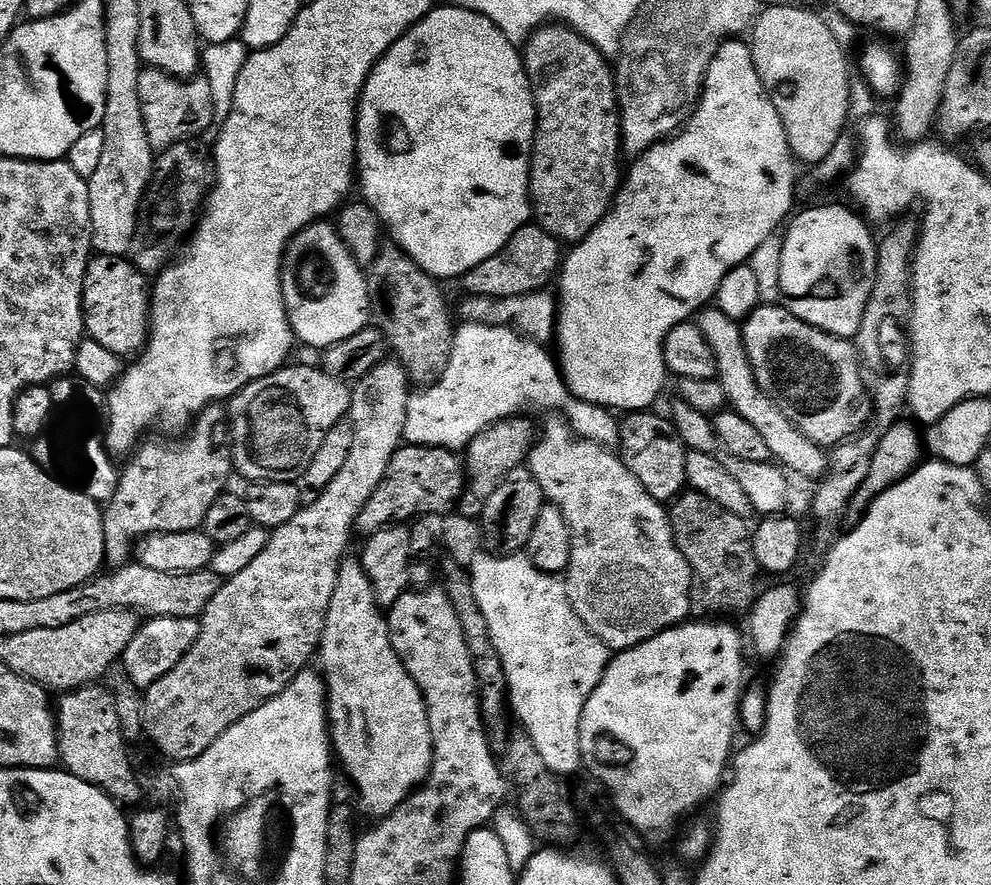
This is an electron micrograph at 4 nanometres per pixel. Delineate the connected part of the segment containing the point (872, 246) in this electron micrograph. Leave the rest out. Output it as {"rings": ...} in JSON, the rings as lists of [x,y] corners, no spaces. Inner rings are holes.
{"rings":[[[820,204],[798,212],[787,225],[788,233],[782,236],[783,307],[831,336],[855,338],[876,277],[877,237],[872,237],[869,221],[859,211],[851,212],[840,204]]]}

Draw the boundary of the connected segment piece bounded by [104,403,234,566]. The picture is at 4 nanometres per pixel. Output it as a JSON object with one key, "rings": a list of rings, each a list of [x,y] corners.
{"rings":[[[223,403],[211,404],[205,408],[187,429],[185,440],[145,439],[127,457],[128,465],[123,465],[116,481],[116,492],[104,508],[104,551],[109,565],[119,566],[129,563],[134,556],[134,545],[155,532],[194,532],[204,527],[204,519],[210,506],[220,496],[225,495],[228,479],[234,476],[232,463],[232,426],[228,410]]]}

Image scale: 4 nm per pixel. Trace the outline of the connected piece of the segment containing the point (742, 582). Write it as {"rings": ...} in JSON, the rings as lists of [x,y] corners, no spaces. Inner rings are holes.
{"rings":[[[685,490],[671,501],[670,515],[672,518],[672,533],[676,536],[676,544],[682,550],[682,554],[686,558],[686,562],[692,567],[692,606],[697,613],[701,612],[701,617],[712,618],[715,612],[741,612],[741,614],[747,614],[752,611],[757,599],[758,599],[758,587],[756,583],[759,582],[760,576],[762,577],[762,569],[758,558],[754,554],[754,542],[752,541],[753,529],[748,528],[749,521],[745,517],[738,514],[730,514],[730,510],[722,510],[722,506],[718,506],[718,502],[710,502],[710,498],[706,498],[706,494],[698,494],[691,490]]]}

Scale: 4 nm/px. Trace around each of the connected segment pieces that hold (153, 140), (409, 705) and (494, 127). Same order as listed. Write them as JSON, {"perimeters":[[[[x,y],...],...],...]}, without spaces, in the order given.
{"perimeters":[[[[141,67],[138,78],[138,98],[142,104],[142,118],[146,138],[154,150],[171,148],[185,140],[203,137],[214,118],[214,98],[210,94],[210,82],[203,74],[191,78],[167,76],[162,70]]],[[[352,559],[340,566],[318,664],[320,660],[328,690],[330,739],[339,767],[344,767],[349,776],[345,777],[354,785],[365,814],[383,818],[427,780],[432,769],[432,735],[426,702],[390,642],[388,622],[376,601],[374,586],[363,563]]],[[[437,6],[423,16],[412,28],[404,33],[398,42],[394,42],[394,46],[390,46],[390,50],[372,67],[371,74],[366,78],[364,89],[360,95],[360,106],[356,109],[356,162],[358,165],[358,188],[361,188],[362,199],[365,204],[371,206],[374,214],[381,222],[381,225],[392,235],[391,243],[395,247],[401,248],[411,260],[422,270],[426,270],[426,274],[430,274],[436,280],[447,282],[447,280],[459,281],[470,270],[474,270],[474,266],[478,266],[478,262],[486,262],[486,258],[494,258],[494,254],[498,254],[498,250],[502,250],[502,246],[506,246],[510,242],[510,238],[514,238],[514,234],[519,228],[523,228],[525,224],[533,219],[532,202],[530,199],[530,185],[528,183],[528,175],[532,169],[532,143],[536,141],[536,99],[532,93],[532,83],[528,81],[528,72],[524,68],[524,57],[521,49],[517,45],[510,42],[510,38],[506,38],[506,34],[502,34],[502,30],[498,30],[498,26],[494,26],[494,22],[490,22],[490,18],[486,18],[477,12],[470,10],[462,10],[455,6],[443,8]]]]}

